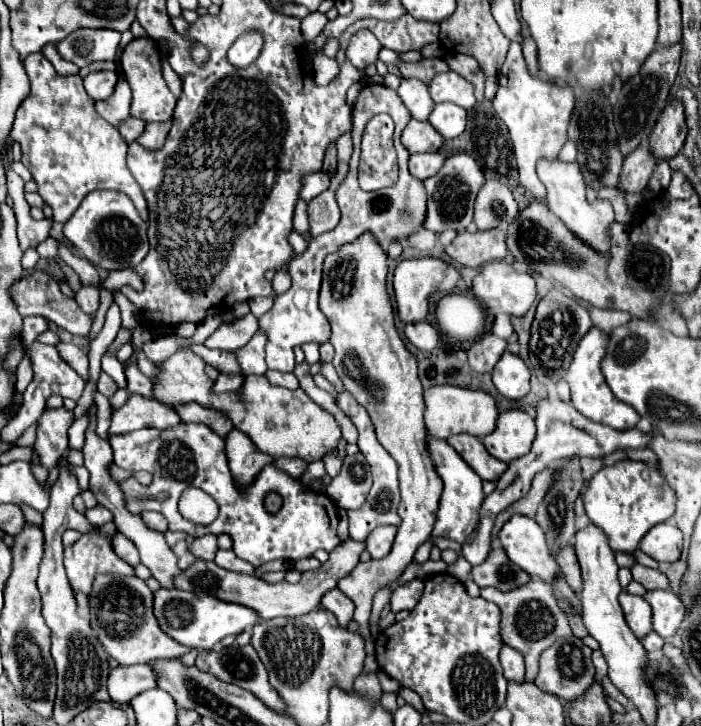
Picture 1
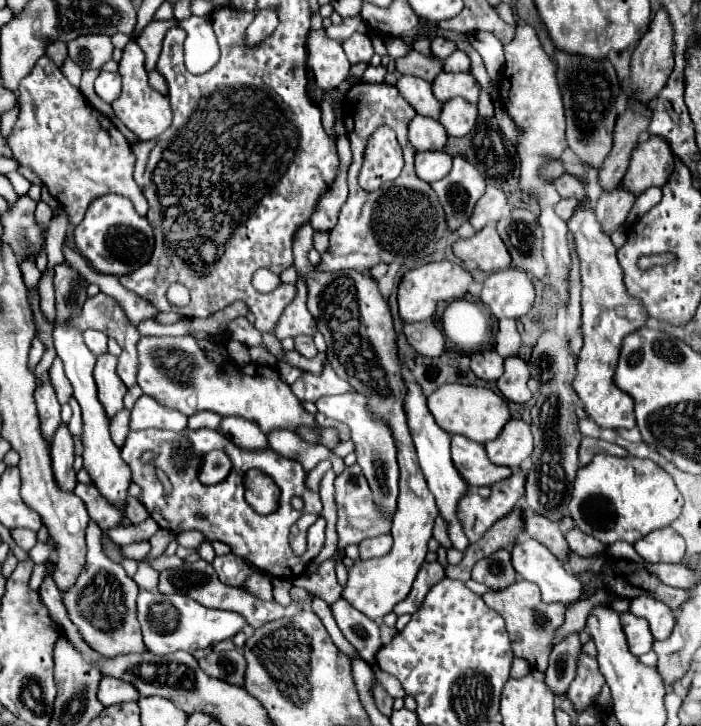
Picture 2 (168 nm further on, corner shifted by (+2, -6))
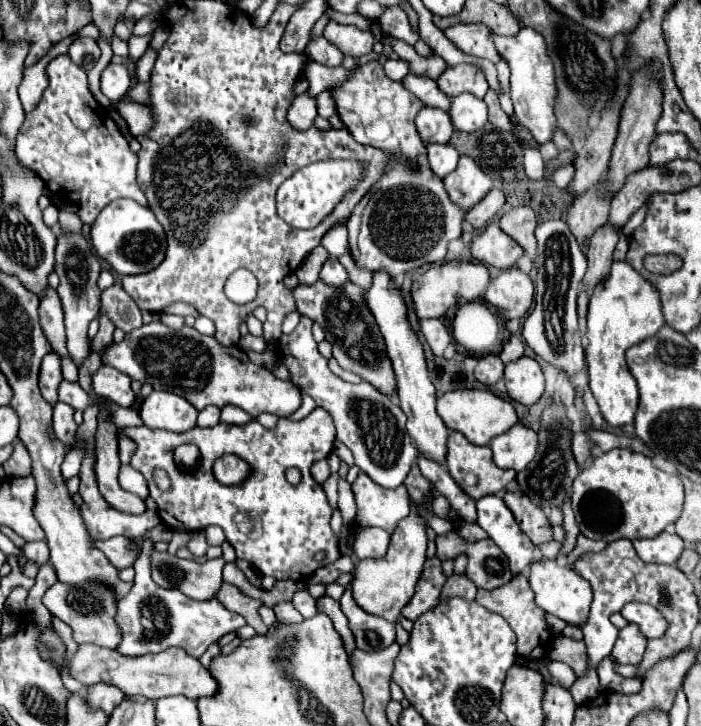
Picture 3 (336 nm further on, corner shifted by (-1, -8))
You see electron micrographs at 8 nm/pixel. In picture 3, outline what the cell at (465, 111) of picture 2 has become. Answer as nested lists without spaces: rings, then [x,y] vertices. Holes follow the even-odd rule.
[[[463,92],[461,96],[453,98],[449,114],[457,130],[475,132],[481,130],[487,122],[487,104],[475,94]]]

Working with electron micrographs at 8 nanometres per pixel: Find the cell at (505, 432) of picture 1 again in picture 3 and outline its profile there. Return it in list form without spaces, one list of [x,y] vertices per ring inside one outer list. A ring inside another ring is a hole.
[[[515,424],[511,430],[495,436],[489,444],[493,460],[499,468],[513,468],[521,472],[537,454],[537,432],[523,424]]]

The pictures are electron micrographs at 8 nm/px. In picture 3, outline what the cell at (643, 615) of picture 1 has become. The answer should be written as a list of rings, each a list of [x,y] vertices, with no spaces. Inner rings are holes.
[[[627,624],[619,630],[619,638],[611,650],[611,656],[617,664],[639,664],[647,648],[647,638],[641,636],[637,624]]]

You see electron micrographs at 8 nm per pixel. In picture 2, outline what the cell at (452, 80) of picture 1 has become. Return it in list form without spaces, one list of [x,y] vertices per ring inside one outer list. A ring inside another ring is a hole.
[[[440,72],[438,78],[432,82],[432,92],[440,102],[448,102],[456,96],[468,100],[470,104],[478,102],[480,94],[480,84],[472,80],[470,72],[460,72],[460,74],[450,74],[450,72]]]

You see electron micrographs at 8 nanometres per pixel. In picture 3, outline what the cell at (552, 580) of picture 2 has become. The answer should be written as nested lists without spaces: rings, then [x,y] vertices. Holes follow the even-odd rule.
[[[541,558],[539,562],[531,564],[529,582],[531,582],[531,590],[535,592],[535,602],[541,610],[561,618],[571,626],[581,626],[587,622],[589,606],[593,600],[591,584],[587,580],[581,580],[581,576],[577,576],[577,572],[573,572],[569,566],[559,566],[555,560]]]

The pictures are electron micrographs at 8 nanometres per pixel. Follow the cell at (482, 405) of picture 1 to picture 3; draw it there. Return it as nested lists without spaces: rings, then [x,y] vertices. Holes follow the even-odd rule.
[[[453,390],[437,398],[437,414],[443,418],[449,430],[461,432],[471,444],[487,446],[493,436],[507,432],[517,424],[517,414],[511,402],[495,396],[489,390]]]

